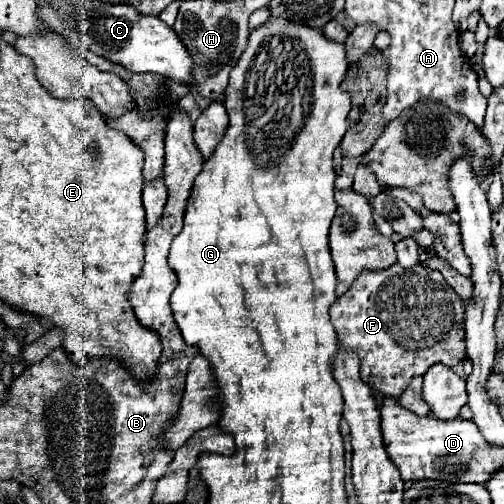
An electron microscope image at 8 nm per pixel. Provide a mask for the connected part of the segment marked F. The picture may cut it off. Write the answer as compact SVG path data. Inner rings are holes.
M393 264L393 268L385 268L381 272L361 272L361 276L349 286L349 290L339 296L337 304L333 304L331 322L339 332L341 348L359 356L361 380L385 396L397 398L413 376L423 376L429 366L437 362L455 366L457 362L467 358L463 328L465 304L453 292L453 288L449 288L441 272L421 264L413 270L405 270L401 268L401 264Z

